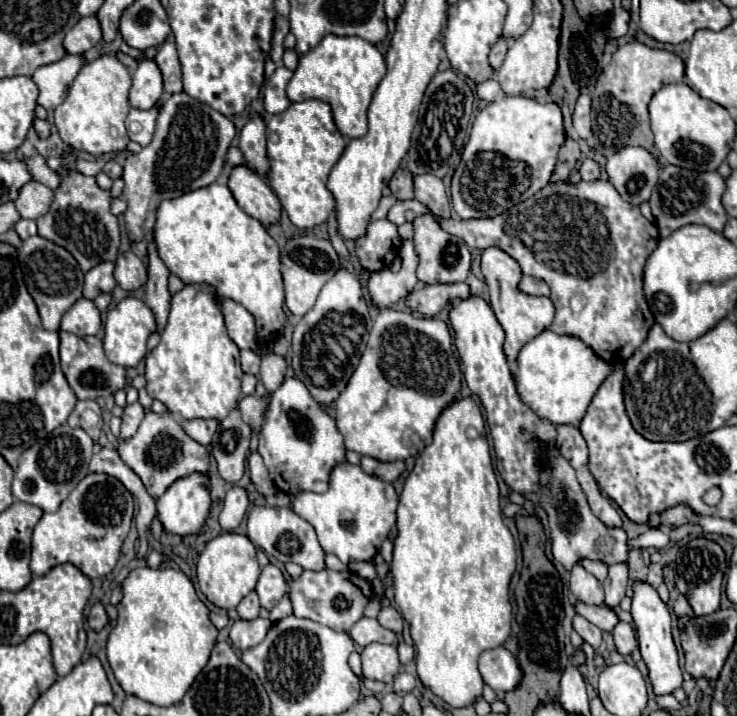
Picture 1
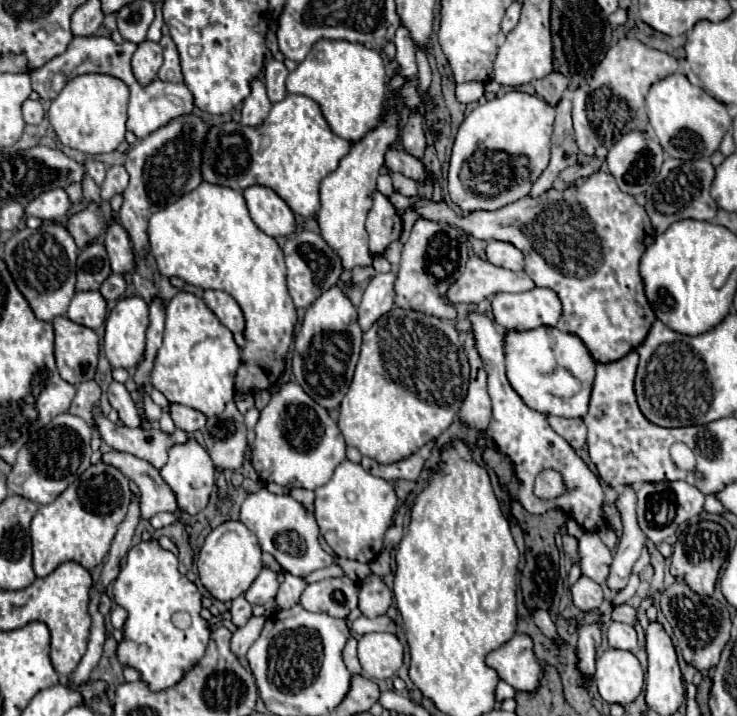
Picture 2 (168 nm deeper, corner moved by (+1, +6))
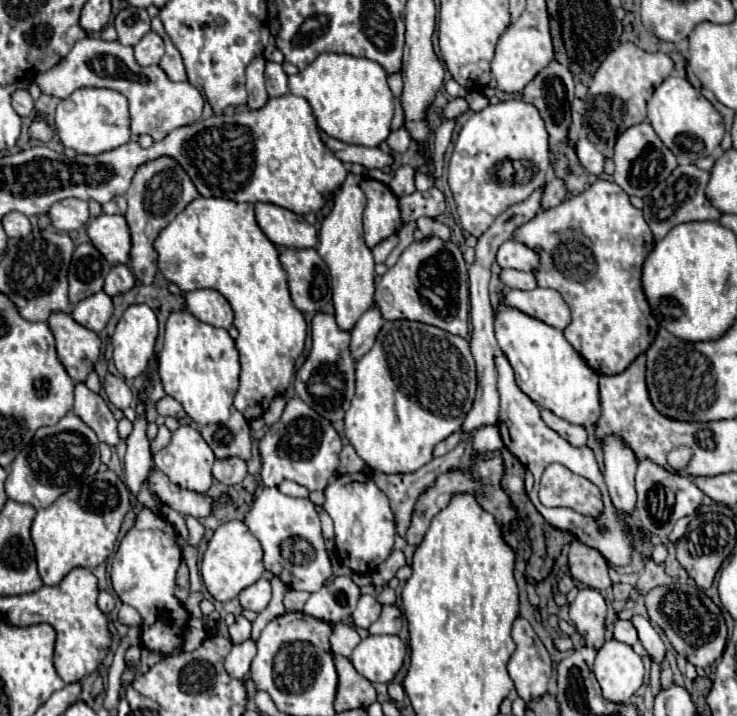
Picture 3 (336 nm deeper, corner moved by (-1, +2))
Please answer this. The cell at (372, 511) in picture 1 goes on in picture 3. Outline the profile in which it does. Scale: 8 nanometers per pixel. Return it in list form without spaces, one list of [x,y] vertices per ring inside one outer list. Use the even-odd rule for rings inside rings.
[[[340,474],[330,480],[324,496],[324,510],[334,520],[338,556],[358,574],[374,572],[376,566],[382,564],[392,552],[396,536],[394,514],[386,494],[372,482],[368,474]]]

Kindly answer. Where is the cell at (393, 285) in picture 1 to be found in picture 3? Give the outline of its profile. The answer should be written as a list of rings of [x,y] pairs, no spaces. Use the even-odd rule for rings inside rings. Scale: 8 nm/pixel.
[[[376,304],[360,316],[360,320],[352,328],[352,342],[350,342],[350,350],[352,350],[354,360],[362,358],[374,346],[376,334],[380,332],[382,324],[384,324],[384,318],[382,318],[380,308]]]

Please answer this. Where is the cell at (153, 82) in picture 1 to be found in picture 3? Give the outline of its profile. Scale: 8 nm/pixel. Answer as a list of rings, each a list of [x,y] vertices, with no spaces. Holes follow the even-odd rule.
[[[148,32],[136,46],[134,46],[134,58],[140,66],[154,66],[164,56],[164,42],[156,32]]]

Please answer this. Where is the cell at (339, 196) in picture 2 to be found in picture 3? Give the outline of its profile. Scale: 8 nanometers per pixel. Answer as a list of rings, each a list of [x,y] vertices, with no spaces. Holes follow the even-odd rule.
[[[348,174],[344,184],[334,196],[334,206],[328,216],[324,216],[318,232],[318,254],[330,268],[332,276],[332,300],[334,316],[342,330],[352,330],[356,320],[374,304],[374,258],[370,248],[364,244],[362,214],[366,206],[364,192],[360,190],[362,174]]]

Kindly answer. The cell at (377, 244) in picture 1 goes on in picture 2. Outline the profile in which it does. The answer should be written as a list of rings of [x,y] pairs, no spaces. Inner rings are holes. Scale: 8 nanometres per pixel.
[[[374,192],[374,204],[366,218],[366,230],[370,234],[370,252],[374,256],[382,254],[390,242],[400,238],[402,218],[392,202],[380,192]]]

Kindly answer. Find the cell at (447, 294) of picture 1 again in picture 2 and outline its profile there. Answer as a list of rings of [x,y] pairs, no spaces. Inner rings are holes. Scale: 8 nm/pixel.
[[[470,256],[464,274],[448,290],[448,298],[458,302],[480,302],[498,292],[526,292],[532,290],[534,282],[526,272],[512,272],[496,268],[488,260]]]

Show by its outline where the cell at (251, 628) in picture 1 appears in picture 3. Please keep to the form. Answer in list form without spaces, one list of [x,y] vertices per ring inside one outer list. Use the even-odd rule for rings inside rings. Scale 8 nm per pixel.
[[[246,640],[240,644],[234,644],[230,654],[226,656],[226,672],[232,678],[244,678],[250,670],[250,662],[256,656],[256,642],[254,640]]]

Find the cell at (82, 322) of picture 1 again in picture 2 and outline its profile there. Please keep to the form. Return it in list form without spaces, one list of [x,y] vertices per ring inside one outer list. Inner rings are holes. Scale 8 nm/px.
[[[76,292],[68,306],[68,318],[92,330],[100,328],[106,320],[104,296],[100,292]]]

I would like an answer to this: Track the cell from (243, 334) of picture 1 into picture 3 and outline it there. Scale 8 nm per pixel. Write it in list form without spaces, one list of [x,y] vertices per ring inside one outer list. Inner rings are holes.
[[[194,290],[186,292],[186,308],[198,320],[230,330],[234,324],[234,312],[228,300],[216,290]]]

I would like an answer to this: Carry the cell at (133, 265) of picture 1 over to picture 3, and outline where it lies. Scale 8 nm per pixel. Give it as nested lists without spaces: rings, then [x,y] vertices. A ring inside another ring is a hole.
[[[98,216],[88,226],[92,244],[110,264],[126,264],[130,260],[130,230],[124,216]]]

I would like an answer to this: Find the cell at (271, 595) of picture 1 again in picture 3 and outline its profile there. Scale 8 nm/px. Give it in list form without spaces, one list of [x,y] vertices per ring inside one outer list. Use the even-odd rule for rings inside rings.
[[[260,578],[258,582],[254,582],[252,586],[248,586],[246,590],[240,592],[238,600],[242,604],[244,610],[254,610],[254,612],[262,612],[268,602],[270,602],[270,582],[266,578]]]

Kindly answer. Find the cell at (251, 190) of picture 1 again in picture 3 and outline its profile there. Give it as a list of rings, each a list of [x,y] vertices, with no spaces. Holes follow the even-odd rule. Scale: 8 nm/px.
[[[258,202],[254,206],[256,222],[262,232],[276,244],[286,248],[316,246],[316,228],[310,226],[300,214],[294,214],[276,204]]]

